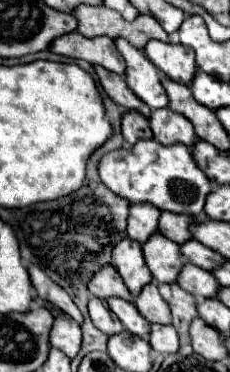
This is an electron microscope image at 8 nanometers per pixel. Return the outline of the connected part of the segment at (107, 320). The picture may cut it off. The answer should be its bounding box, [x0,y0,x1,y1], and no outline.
[88,297,124,335]

